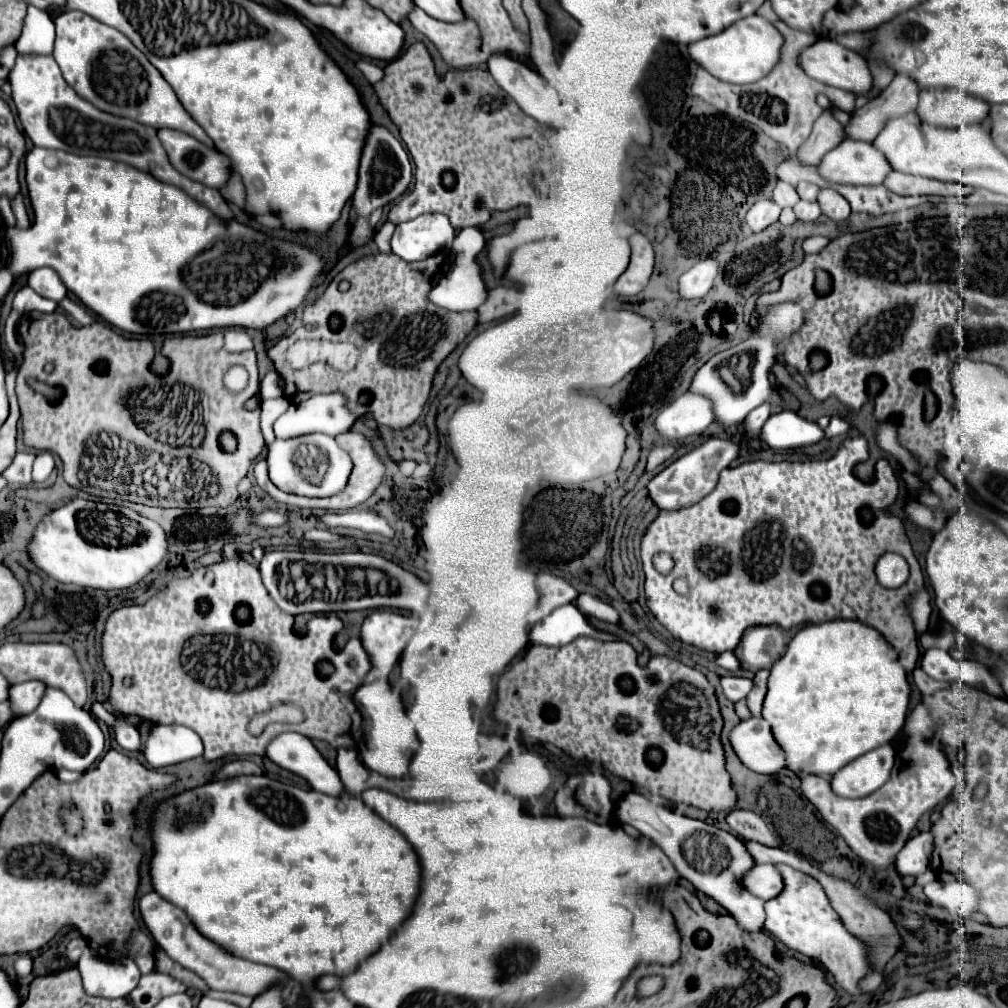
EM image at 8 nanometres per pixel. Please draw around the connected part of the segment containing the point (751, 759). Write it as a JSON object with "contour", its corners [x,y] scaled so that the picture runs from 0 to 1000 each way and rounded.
{"contour":[[[758,712],[734,716],[726,724],[724,736],[732,752],[748,766],[772,768],[780,762],[780,748],[768,734],[766,722]]]}

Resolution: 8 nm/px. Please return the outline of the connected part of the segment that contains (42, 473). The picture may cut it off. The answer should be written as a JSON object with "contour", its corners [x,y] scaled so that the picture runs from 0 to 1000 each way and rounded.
{"contour":[[[42,448],[36,452],[34,456],[34,466],[32,466],[32,476],[34,478],[44,478],[50,468],[54,466],[54,454],[50,448]]]}

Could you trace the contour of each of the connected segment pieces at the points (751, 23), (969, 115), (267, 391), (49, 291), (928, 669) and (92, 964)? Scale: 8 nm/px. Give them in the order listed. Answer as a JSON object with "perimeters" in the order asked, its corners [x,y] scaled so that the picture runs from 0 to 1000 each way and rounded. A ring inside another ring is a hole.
{"perimeters":[[[[746,14],[732,20],[714,34],[702,36],[685,44],[685,58],[698,65],[706,75],[724,83],[746,83],[758,77],[774,62],[774,52],[778,46],[778,36],[760,18]]],[[[915,89],[909,111],[925,125],[952,125],[974,121],[980,115],[978,101],[962,97],[956,89]]],[[[266,367],[260,375],[260,397],[266,395],[280,395],[282,393],[282,375],[274,367]]],[[[38,266],[28,274],[28,284],[36,288],[40,294],[60,300],[67,288],[63,288],[63,280],[52,266]]],[[[921,645],[915,651],[913,663],[927,675],[952,675],[952,657],[938,645]]],[[[83,940],[75,960],[81,966],[83,982],[89,988],[123,990],[135,980],[139,972],[139,964],[133,952],[107,952],[95,946],[91,940]]]]}

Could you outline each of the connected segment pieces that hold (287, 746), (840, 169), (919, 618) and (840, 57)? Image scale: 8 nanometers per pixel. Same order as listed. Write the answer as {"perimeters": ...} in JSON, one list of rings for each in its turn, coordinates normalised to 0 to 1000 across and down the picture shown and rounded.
{"perimeters":[[[[296,726],[276,728],[274,732],[270,732],[270,736],[266,736],[264,750],[278,762],[284,762],[306,774],[312,784],[325,790],[339,788],[335,766],[327,762],[327,758],[319,752],[319,748],[304,730],[298,730]]],[[[837,137],[827,149],[823,149],[812,163],[813,173],[831,183],[875,183],[885,171],[881,159],[867,143],[857,139]]],[[[913,585],[909,589],[909,593],[905,595],[905,599],[903,599],[903,611],[907,613],[911,629],[919,627],[921,615],[923,615],[923,607],[925,607],[925,603],[923,603],[923,591],[921,591],[919,585]]],[[[812,40],[808,46],[800,48],[794,56],[794,65],[798,67],[798,71],[817,83],[823,83],[823,85],[831,85],[835,89],[841,89],[845,93],[863,93],[865,87],[867,87],[867,81],[865,81],[865,73],[863,73],[863,67],[861,67],[861,62],[851,54],[851,52],[845,52],[837,46],[833,46],[831,42],[825,42],[825,40]]]]}

